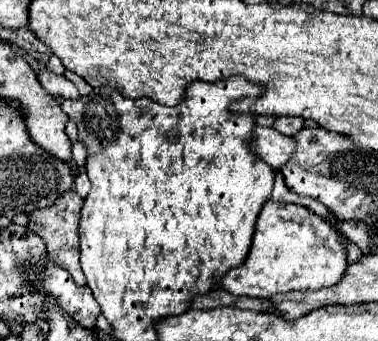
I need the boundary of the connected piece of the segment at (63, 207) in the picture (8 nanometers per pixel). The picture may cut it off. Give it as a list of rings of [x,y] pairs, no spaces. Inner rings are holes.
[[[68,191],[64,193],[64,197],[60,197],[60,201],[56,201],[54,205],[34,211],[30,213],[30,225],[28,229],[32,229],[36,235],[40,235],[46,243],[48,249],[48,257],[64,267],[78,286],[87,285],[87,280],[80,269],[80,237],[78,237],[78,221],[80,221],[80,209],[84,205],[84,199],[76,193],[76,191]]]

